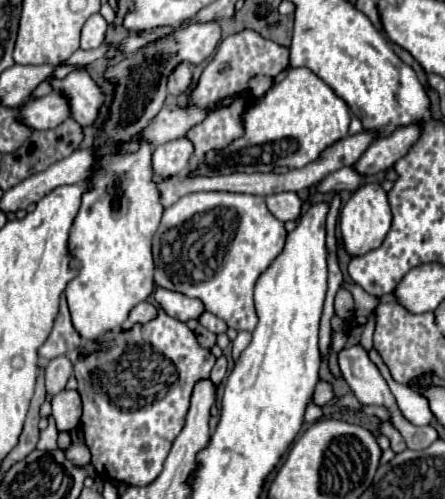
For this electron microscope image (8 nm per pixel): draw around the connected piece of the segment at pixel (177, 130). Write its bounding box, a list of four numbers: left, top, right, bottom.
[144,104,206,146]

